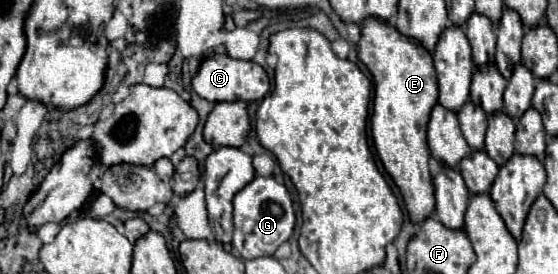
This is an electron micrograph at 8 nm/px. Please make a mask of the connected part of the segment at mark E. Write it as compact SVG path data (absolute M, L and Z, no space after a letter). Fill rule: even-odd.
M367 18L361 26L359 60L369 68L375 82L371 134L377 154L399 186L411 222L419 224L435 212L435 188L429 174L427 146L427 122L439 98L433 56L415 40L401 36L391 24Z

